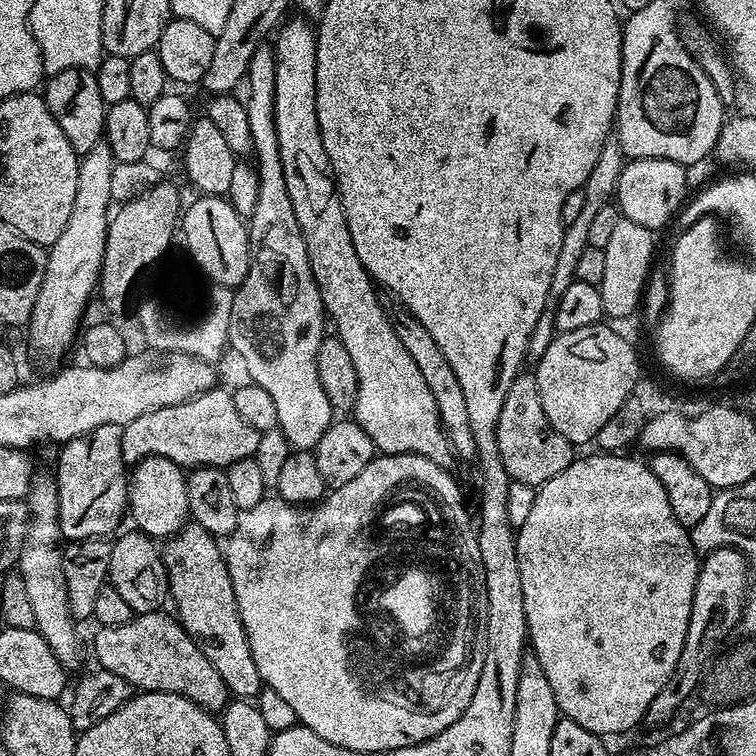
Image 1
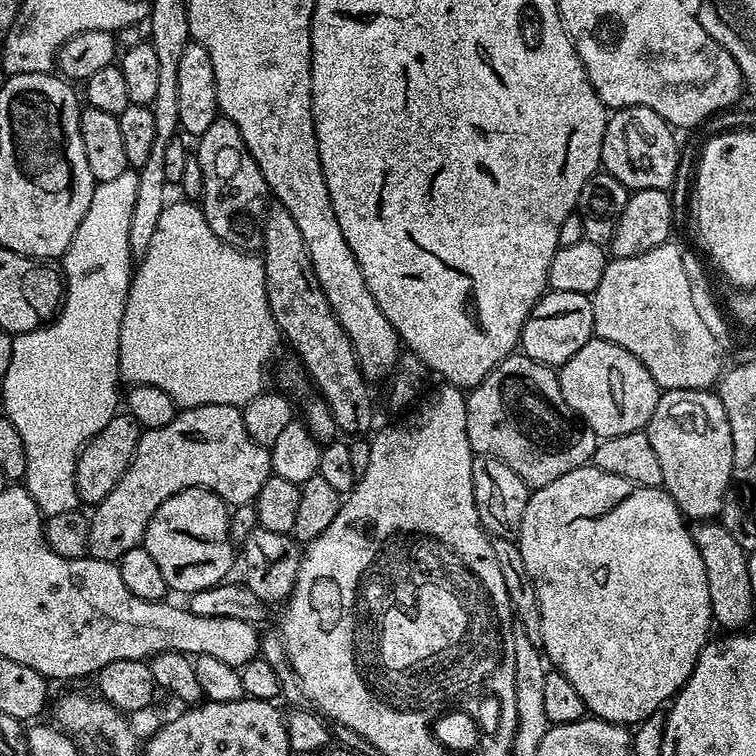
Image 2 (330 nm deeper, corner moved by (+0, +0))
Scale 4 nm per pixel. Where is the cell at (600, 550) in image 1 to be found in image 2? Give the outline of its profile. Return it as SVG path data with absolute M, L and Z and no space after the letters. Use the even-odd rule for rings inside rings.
M585 466L578 470L570 470L570 474L562 474L562 478L554 478L554 482L535 489L529 495L518 531L522 562L532 580L540 607L542 652L547 663L568 679L570 686L574 686L578 698L582 698L585 709L597 720L639 726L642 721L657 715L690 678L702 650L710 643L708 631L714 628L710 586L706 586L706 566L702 566L702 554L698 554L698 546L694 542L689 525L676 503L672 501L671 494L664 491L663 487L642 486L626 478L618 478L614 474L606 474L597 468Z

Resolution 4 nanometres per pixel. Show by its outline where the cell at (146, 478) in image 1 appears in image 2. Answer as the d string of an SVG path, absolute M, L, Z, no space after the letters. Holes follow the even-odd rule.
M187 488L162 502L154 510L144 535L143 547L158 562L169 591L189 596L196 591L223 583L234 562L234 550L228 541L229 505L221 496L204 488Z

